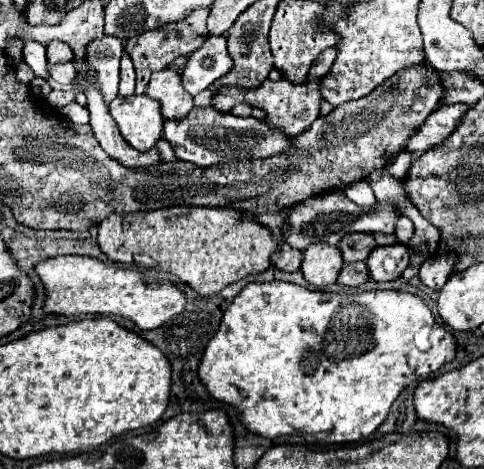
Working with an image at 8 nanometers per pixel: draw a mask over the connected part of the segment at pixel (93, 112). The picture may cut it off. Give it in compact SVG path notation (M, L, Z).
M96 82L86 84L84 94L88 98L88 110L90 110L90 126L94 130L96 140L100 146L122 164L128 164L130 168L146 168L160 162L160 156L156 148L150 148L148 152L136 152L122 136L120 130L116 130L116 120L112 120L108 106L104 102L104 96Z

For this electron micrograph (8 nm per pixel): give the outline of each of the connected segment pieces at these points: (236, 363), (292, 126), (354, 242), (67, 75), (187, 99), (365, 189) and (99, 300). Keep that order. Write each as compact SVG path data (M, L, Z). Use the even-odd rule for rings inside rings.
M252 282L248 284L228 306L228 310L222 316L222 324L216 332L216 336L208 342L208 348L204 352L204 362L200 362L200 380L204 380L206 388L216 400L234 404L240 410L242 424L264 438L276 438L282 434L298 434L304 436L308 442L322 442L322 444L338 444L338 442L358 442L362 438L368 438L378 430L378 426L386 420L388 410L392 402L400 396L408 384L414 380L428 378L436 370L440 370L444 364L454 360L456 356L456 340L454 336L442 328L426 302L410 292L402 290L344 290L344 292L326 292L326 290L310 290L292 282Z
M266 80L260 88L252 90L252 92L236 92L236 88L228 88L224 92L220 92L220 96L216 96L216 100L212 102L212 106L220 112L230 112L232 106L236 106L238 102L250 102L256 108L262 108L266 112L266 118L270 124L284 128L284 132L288 132L288 136L298 136L300 132L308 130L312 126L312 122L320 116L320 102L322 102L322 94L320 94L320 80L310 80L308 84L288 84L288 80Z
M354 232L344 236L338 242L338 248L342 250L342 258L344 262L358 262L358 260L366 260L370 256L370 252L376 248L376 240L370 232Z
M64 64L60 68L52 68L52 78L60 84L74 84L76 80L76 70L74 70L74 64Z
M169 68L152 74L146 94L160 100L164 120L182 120L194 108L192 96L180 84L180 74Z
M356 180L352 186L346 188L344 192L352 202L360 204L360 206L372 206L376 204L376 198L374 198L374 192L370 188L370 184L366 180Z
M56 256L36 266L38 276L46 286L44 314L62 316L122 316L132 320L142 330L152 330L164 326L168 320L178 316L186 308L186 294L180 292L172 282L152 282L146 284L142 272L124 270L112 264L104 264L92 256Z

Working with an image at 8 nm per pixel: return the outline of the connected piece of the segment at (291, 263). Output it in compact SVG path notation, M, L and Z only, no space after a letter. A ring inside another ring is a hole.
M282 246L282 248L278 248L272 254L272 264L278 266L280 270L286 270L286 272L298 270L300 268L300 262L302 262L302 252L300 250L294 250L290 246Z

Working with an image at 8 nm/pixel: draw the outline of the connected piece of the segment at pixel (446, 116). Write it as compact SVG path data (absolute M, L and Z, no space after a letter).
M446 104L446 106L438 106L426 118L426 122L416 130L416 134L412 134L408 138L406 150L408 152L422 154L428 148L440 144L446 136L450 136L450 132L456 128L456 124L460 122L460 118L464 116L466 110L468 110L466 104Z

